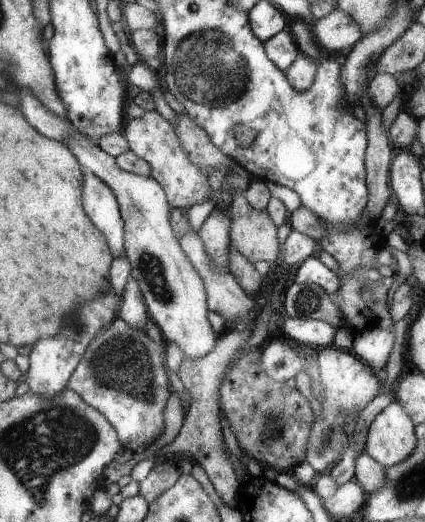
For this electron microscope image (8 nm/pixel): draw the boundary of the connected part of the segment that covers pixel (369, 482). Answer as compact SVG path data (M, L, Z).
M365 449L361 455L357 455L354 476L367 495L381 491L381 487L385 487L385 483L389 481L388 468L377 463Z

